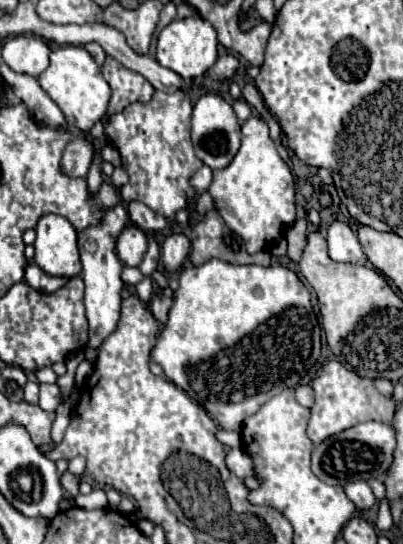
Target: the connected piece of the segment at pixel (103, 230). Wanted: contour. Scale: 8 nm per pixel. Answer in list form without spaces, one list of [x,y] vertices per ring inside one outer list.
[[[122,204],[114,206],[104,214],[104,220],[98,226],[86,228],[78,234],[78,248],[80,248],[80,260],[82,260],[82,280],[86,284],[84,290],[84,306],[86,306],[86,318],[88,318],[88,344],[86,348],[100,348],[106,336],[118,328],[120,320],[120,302],[122,302],[122,288],[124,282],[120,280],[122,262],[116,256],[116,236],[120,230],[128,224],[128,212]]]

